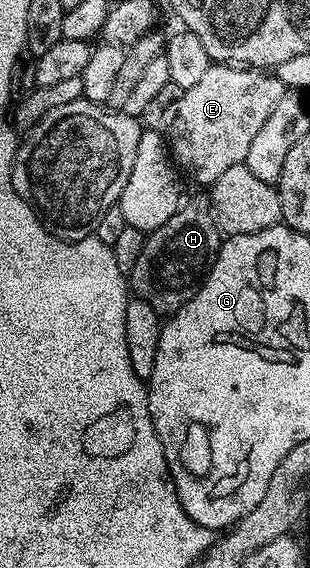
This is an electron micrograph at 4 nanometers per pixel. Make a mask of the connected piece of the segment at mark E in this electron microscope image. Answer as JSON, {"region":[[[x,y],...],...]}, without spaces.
{"region":[[[226,63],[210,65],[205,75],[184,91],[178,121],[170,132],[173,160],[198,182],[215,183],[226,169],[244,162],[254,136],[262,129],[266,117],[274,113],[274,105],[282,101],[285,90],[283,81],[274,73]]]}

